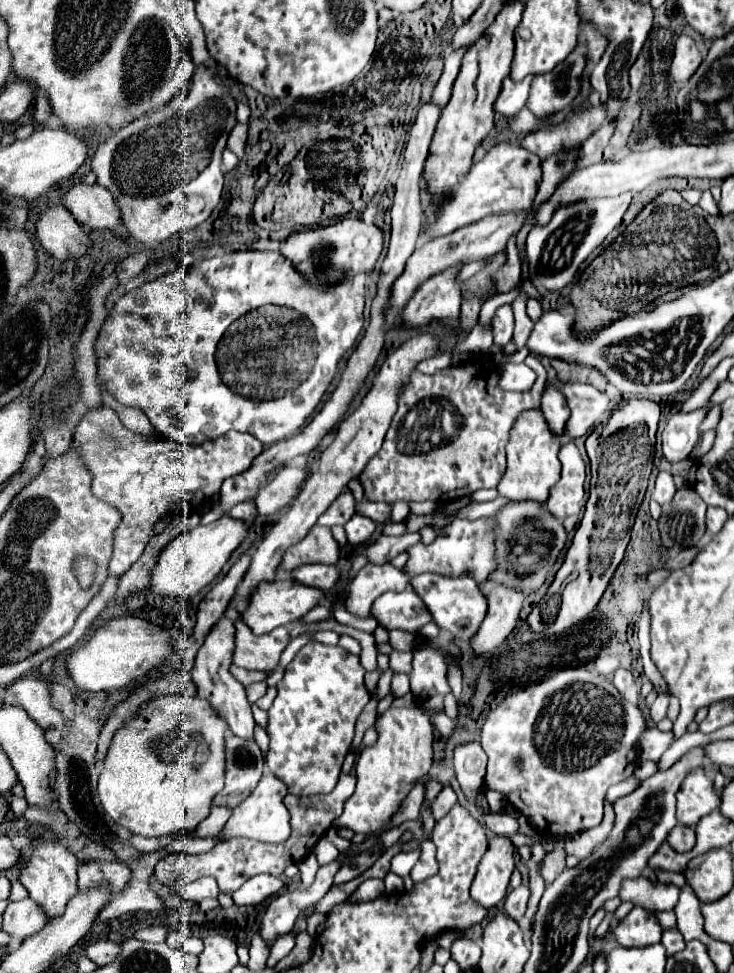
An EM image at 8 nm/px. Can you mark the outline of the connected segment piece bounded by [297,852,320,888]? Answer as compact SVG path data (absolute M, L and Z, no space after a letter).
M311 852L310 854L308 854L308 856L310 857L306 857L303 861L297 863L297 867L301 872L301 885L304 888L311 886L311 884L315 880L316 873L320 868L320 865L318 865L318 861L316 860L314 853Z

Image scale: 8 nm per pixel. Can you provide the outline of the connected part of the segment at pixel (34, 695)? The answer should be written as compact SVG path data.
M18 678L4 690L4 704L24 708L26 714L42 726L42 730L46 732L46 740L52 746L58 746L64 720L62 714L50 704L50 688L46 680Z

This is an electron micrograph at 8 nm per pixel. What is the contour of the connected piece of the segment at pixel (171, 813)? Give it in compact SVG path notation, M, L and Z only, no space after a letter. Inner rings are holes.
M176 694L142 704L138 714L126 720L114 734L104 758L98 780L102 808L132 834L166 836L180 830L194 832L210 816L212 800L224 786L226 732L226 720L206 700ZM186 724L202 724L202 736L210 744L210 760L202 768L190 768L190 764L178 764L178 760L166 760L166 756L154 756L150 752L154 740L162 740L162 736L170 736L174 730L186 732Z

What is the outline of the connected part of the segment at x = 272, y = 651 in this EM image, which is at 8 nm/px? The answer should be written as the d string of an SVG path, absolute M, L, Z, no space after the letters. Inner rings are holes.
M228 608L226 614L234 619L234 654L232 664L248 668L248 670L264 670L272 672L278 664L278 658L286 644L290 642L286 626L274 628L268 634L256 636L239 618L234 609Z

